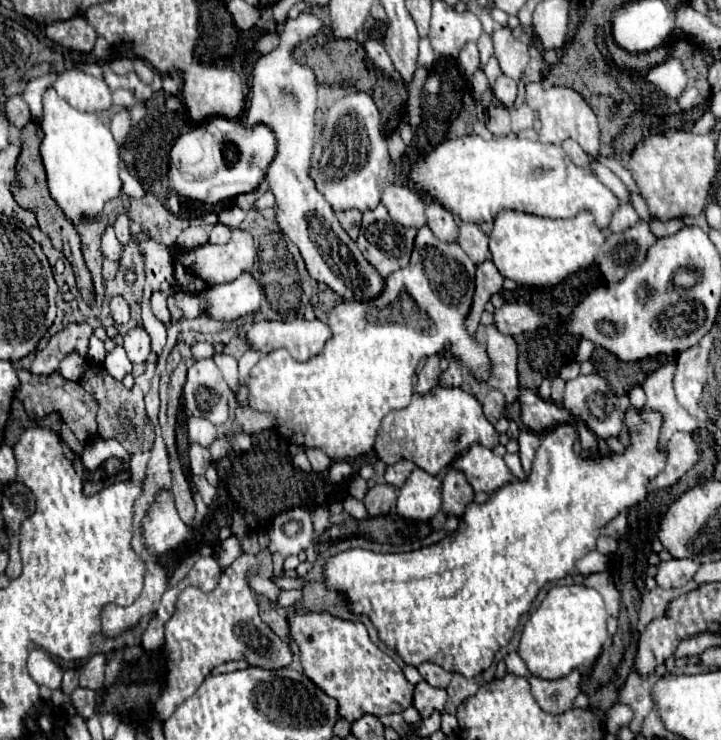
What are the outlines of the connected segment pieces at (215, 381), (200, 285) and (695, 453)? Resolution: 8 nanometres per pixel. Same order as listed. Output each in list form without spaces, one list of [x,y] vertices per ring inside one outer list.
[[[200,359],[188,369],[184,385],[184,407],[194,417],[204,417],[214,425],[228,421],[230,387],[214,359]]]
[[[236,229],[232,233],[232,239],[226,245],[206,243],[206,245],[198,245],[198,247],[194,247],[190,251],[174,253],[174,261],[172,261],[174,279],[176,279],[176,285],[182,291],[188,291],[188,293],[196,291],[196,293],[200,293],[200,291],[208,289],[208,287],[214,287],[214,285],[238,279],[242,273],[252,269],[256,257],[258,257],[258,253],[256,253],[256,247],[254,247],[254,241],[252,241],[250,233],[246,233],[242,229]]]
[[[676,433],[664,445],[664,449],[668,451],[668,461],[666,461],[666,469],[660,475],[656,475],[656,479],[654,479],[654,485],[658,489],[672,487],[700,459],[698,445],[696,445],[696,441],[694,441],[694,437],[690,433]]]

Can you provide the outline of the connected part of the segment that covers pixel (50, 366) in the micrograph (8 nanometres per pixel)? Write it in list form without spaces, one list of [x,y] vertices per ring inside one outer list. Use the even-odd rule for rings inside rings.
[[[86,321],[66,325],[62,331],[52,335],[52,339],[48,341],[48,345],[42,351],[36,353],[30,371],[34,375],[50,375],[58,369],[60,361],[66,355],[78,353],[80,357],[86,357],[90,335],[92,335],[92,327]]]

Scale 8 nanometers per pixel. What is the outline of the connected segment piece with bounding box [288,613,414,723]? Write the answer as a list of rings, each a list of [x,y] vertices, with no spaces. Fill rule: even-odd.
[[[308,613],[288,617],[290,633],[300,647],[300,663],[304,675],[318,685],[328,697],[338,701],[338,715],[346,721],[356,721],[362,715],[402,713],[412,705],[414,685],[410,685],[402,669],[380,651],[368,637],[362,623],[342,621],[328,613]]]

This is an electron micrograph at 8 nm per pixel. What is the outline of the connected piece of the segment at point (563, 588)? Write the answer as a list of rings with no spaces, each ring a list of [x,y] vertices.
[[[556,585],[524,623],[518,653],[534,677],[560,679],[574,669],[583,670],[596,662],[608,639],[606,621],[608,613],[596,589],[586,585]]]

